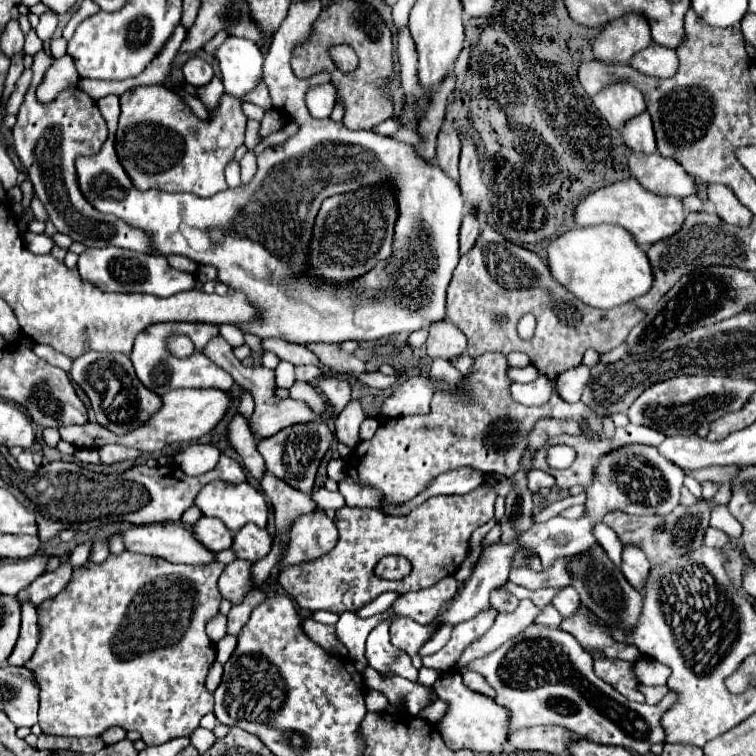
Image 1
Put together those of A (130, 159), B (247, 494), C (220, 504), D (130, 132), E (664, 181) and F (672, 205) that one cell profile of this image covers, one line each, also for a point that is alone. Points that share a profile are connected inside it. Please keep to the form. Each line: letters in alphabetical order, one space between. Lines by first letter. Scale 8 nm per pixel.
A D
B C
E
F

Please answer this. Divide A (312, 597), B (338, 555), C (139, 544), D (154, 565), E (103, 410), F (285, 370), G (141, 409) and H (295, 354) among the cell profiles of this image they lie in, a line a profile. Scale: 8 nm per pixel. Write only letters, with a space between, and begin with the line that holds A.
A B
C
D
E G
F
H

